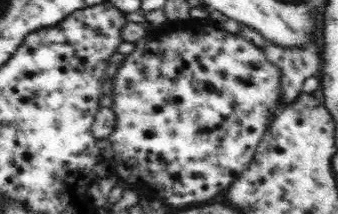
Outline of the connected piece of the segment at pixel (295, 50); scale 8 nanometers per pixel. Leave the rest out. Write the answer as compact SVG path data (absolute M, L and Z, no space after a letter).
M311 39L300 47L279 47L271 41L262 48L265 58L281 69L280 106L287 106L303 93L303 82L309 76L319 77L319 48Z

